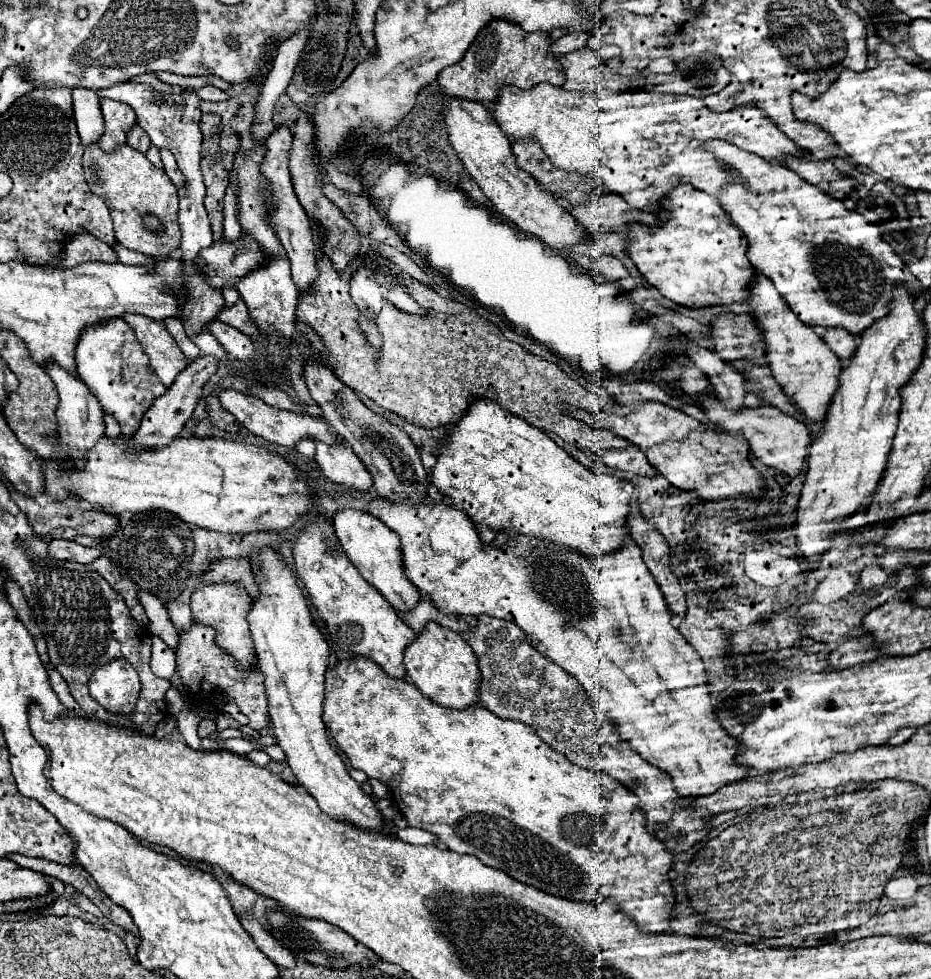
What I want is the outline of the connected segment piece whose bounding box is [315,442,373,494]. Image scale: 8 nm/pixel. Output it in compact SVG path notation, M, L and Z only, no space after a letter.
M317 444L317 464L323 474L335 484L343 484L349 490L369 494L373 490L373 480L363 462L355 456L355 452L347 448L329 448L327 444Z

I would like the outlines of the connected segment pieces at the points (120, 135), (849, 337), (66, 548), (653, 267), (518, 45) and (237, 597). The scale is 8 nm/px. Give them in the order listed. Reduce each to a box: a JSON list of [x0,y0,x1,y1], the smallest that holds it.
[[99,100,137,152],[823,330,859,360],[49,538,109,564],[627,184,755,308],[437,20,565,106],[191,584,255,670]]

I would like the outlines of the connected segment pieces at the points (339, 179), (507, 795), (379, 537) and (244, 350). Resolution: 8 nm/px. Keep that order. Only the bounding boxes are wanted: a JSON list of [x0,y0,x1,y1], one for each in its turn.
[[327,164,363,194],[323,656,677,934],[333,510,421,612],[207,320,255,360]]

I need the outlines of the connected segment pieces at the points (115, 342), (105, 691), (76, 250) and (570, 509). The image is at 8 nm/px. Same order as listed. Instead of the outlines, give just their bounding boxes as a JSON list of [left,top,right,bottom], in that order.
[[75,320,167,438],[89,660,141,714],[61,236,117,268],[429,398,633,558]]

